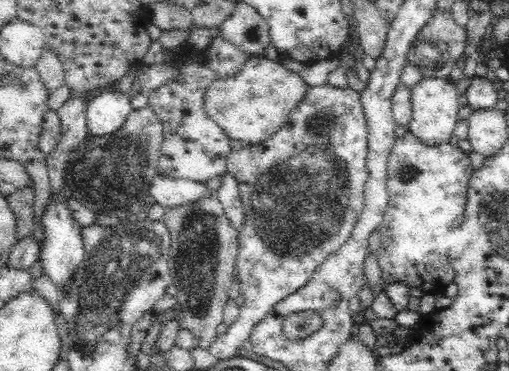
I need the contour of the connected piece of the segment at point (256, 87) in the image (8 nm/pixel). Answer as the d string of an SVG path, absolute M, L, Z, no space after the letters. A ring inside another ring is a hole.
M255 56L235 75L211 82L203 98L203 110L229 139L256 146L268 140L287 122L288 115L303 102L309 88L305 79L298 72L284 68L282 61Z

